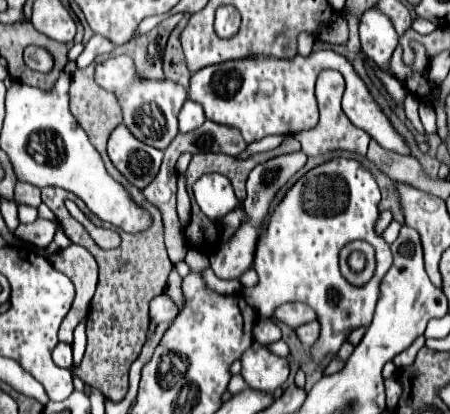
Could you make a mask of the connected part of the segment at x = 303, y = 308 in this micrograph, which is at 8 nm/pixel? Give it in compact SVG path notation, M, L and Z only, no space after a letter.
M285 303L275 309L275 319L287 323L289 327L297 329L299 325L305 325L307 321L315 321L315 311L307 303Z

